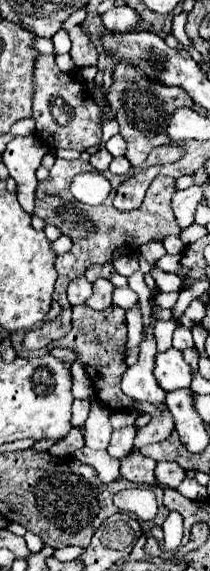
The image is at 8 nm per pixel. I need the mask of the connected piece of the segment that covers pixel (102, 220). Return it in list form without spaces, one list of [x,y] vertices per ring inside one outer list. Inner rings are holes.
[[[55,159],[55,165],[47,177],[47,191],[43,193],[43,183],[39,183],[41,187],[41,193],[37,197],[37,205],[33,209],[33,215],[43,219],[45,223],[49,225],[55,225],[61,229],[63,235],[69,235],[71,241],[73,241],[73,247],[69,253],[65,255],[59,255],[57,261],[55,261],[55,269],[59,273],[59,279],[55,283],[55,293],[53,293],[53,299],[63,307],[63,313],[53,321],[53,323],[45,323],[43,327],[31,329],[25,333],[23,337],[23,349],[29,349],[29,351],[35,351],[35,349],[43,349],[47,347],[51,341],[55,339],[61,339],[65,337],[69,331],[71,331],[71,305],[67,301],[67,285],[81,277],[85,273],[85,269],[91,265],[91,263],[113,263],[113,259],[121,257],[125,249],[133,247],[137,237],[139,237],[139,247],[149,243],[149,241],[163,241],[167,235],[179,235],[181,233],[181,227],[177,223],[177,217],[173,213],[173,207],[171,207],[171,197],[175,195],[177,187],[175,187],[175,179],[173,177],[163,177],[159,175],[157,181],[151,183],[145,199],[143,199],[143,205],[135,211],[119,211],[113,207],[113,197],[117,193],[117,187],[129,179],[127,175],[121,177],[121,175],[113,175],[109,173],[109,181],[113,185],[113,191],[109,195],[109,199],[97,207],[91,207],[91,205],[85,205],[85,203],[79,203],[69,187],[71,187],[71,181],[75,175],[79,175],[81,171],[95,171],[89,163],[81,161],[81,159],[75,159],[75,161],[65,161],[65,159]]]

